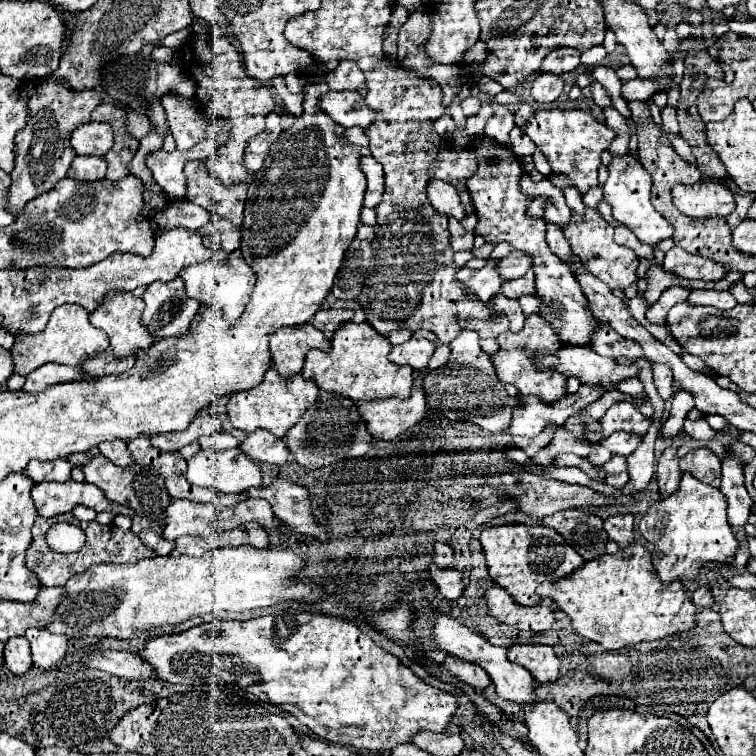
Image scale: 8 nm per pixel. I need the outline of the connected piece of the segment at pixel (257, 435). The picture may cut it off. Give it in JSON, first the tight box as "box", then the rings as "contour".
{"box":[239,430,291,466],"contour":[[[255,430],[245,436],[245,440],[239,446],[249,458],[265,464],[277,464],[283,466],[291,460],[289,448],[281,438],[275,438],[267,430]]]}

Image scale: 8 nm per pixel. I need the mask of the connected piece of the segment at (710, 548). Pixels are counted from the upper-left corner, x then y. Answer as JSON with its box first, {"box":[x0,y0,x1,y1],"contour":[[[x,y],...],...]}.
{"box":[639,474,739,584],"contour":[[[681,474],[681,480],[679,480],[679,490],[659,502],[655,502],[655,506],[651,506],[641,522],[639,522],[639,530],[643,534],[645,540],[653,542],[655,544],[655,552],[659,552],[661,556],[655,558],[655,570],[659,574],[659,580],[663,584],[669,584],[673,582],[675,578],[679,580],[693,580],[699,572],[699,568],[705,564],[705,562],[719,562],[719,564],[729,564],[735,556],[735,550],[739,546],[735,534],[733,534],[733,528],[727,520],[727,498],[725,494],[719,490],[719,488],[713,488],[713,486],[707,486],[703,482],[699,482],[693,474]]]}

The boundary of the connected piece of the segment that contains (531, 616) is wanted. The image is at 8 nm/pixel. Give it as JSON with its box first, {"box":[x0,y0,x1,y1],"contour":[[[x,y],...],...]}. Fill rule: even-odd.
{"box":[487,586,555,632],"contour":[[[493,586],[487,592],[487,606],[489,614],[499,618],[499,622],[505,622],[509,626],[515,626],[519,630],[531,630],[531,632],[547,632],[555,624],[555,612],[545,606],[533,606],[525,608],[507,594],[507,590]]]}

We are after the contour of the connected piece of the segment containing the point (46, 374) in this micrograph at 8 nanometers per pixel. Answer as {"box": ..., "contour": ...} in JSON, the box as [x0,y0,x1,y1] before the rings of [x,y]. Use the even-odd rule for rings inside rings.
{"box":[23,364,89,392],"contour":[[[43,364],[35,368],[31,374],[25,376],[23,390],[25,392],[41,392],[51,384],[59,382],[73,382],[73,380],[87,380],[89,376],[81,374],[73,366],[61,366],[61,364]]]}

